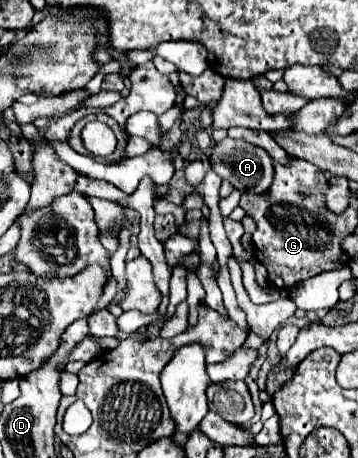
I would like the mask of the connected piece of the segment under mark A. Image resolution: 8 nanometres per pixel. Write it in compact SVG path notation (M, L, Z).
M225 139L219 145L215 145L211 149L209 161L213 165L213 169L219 173L221 179L227 179L233 183L233 187L241 189L241 191L253 191L253 193L263 193L269 189L271 179L273 179L273 163L269 161L269 155L265 149L249 145L245 141L239 139Z

